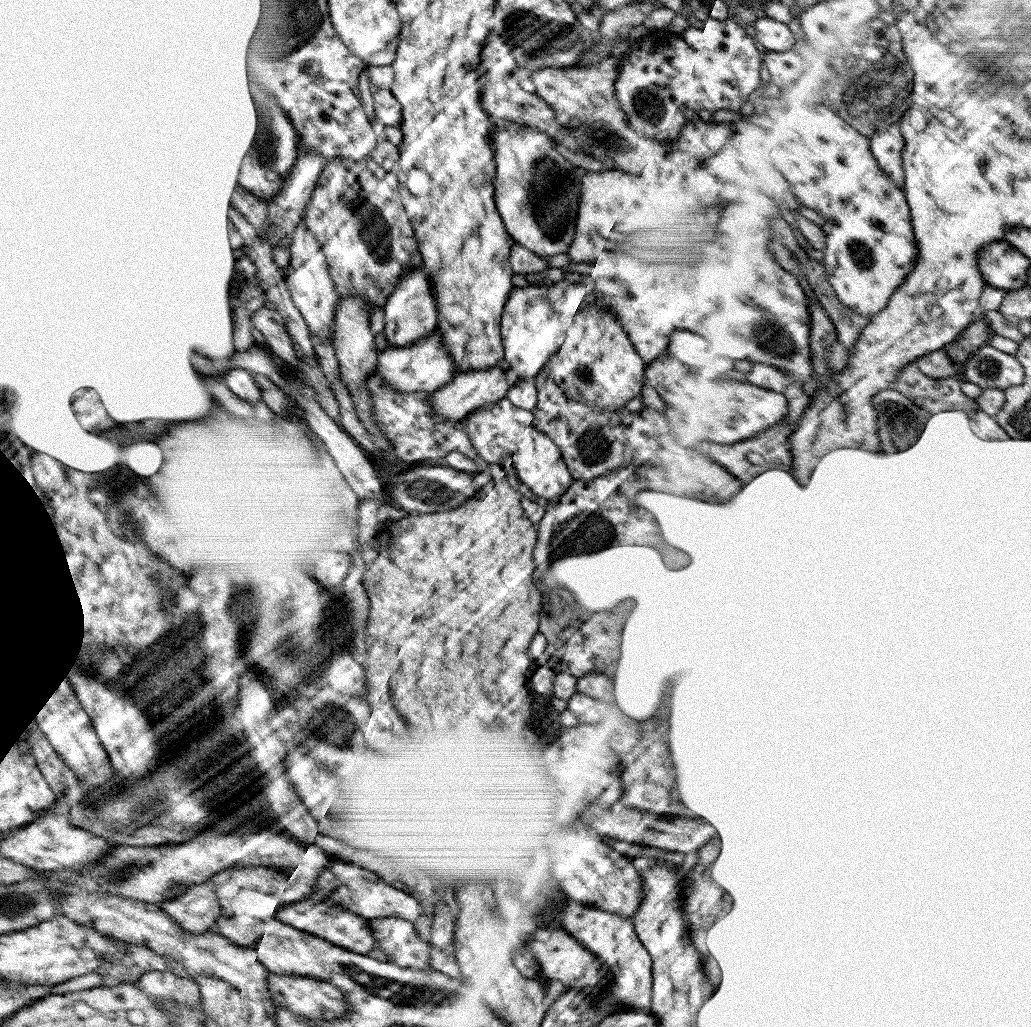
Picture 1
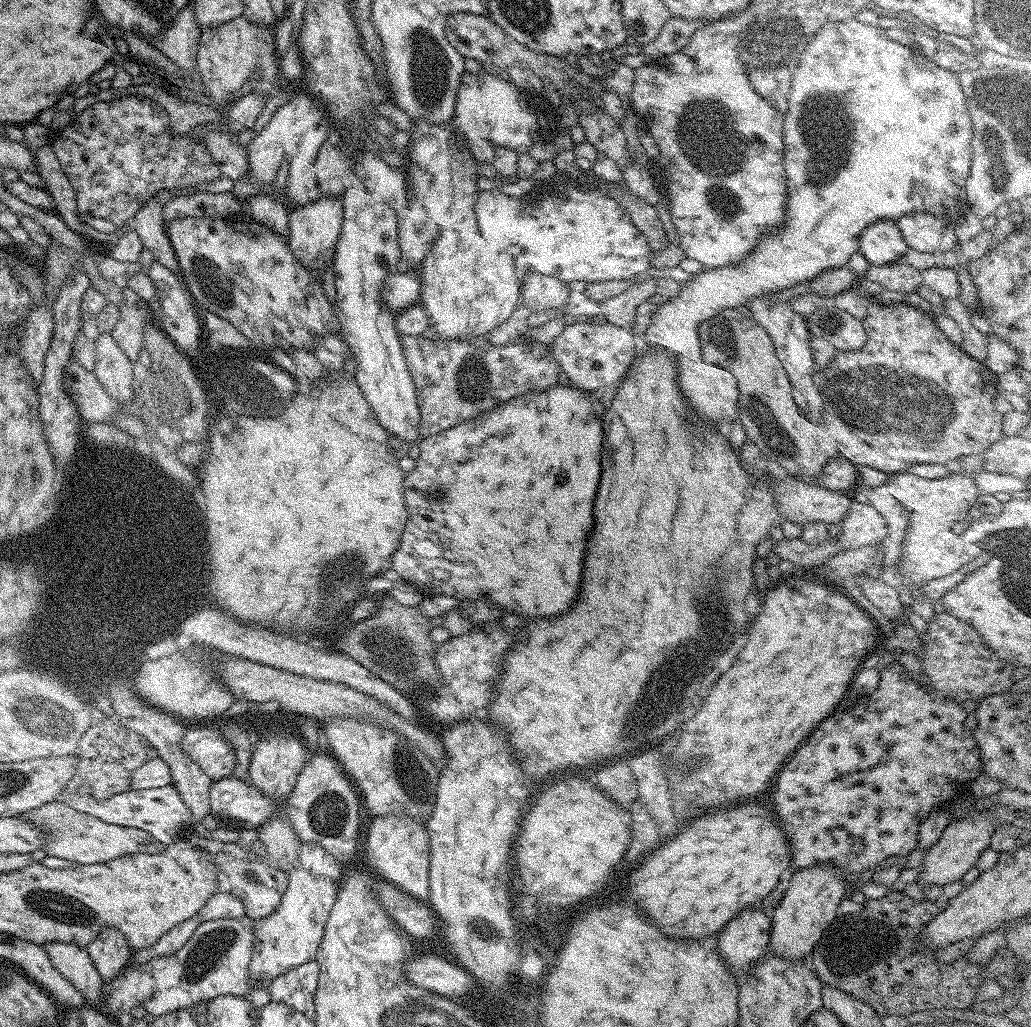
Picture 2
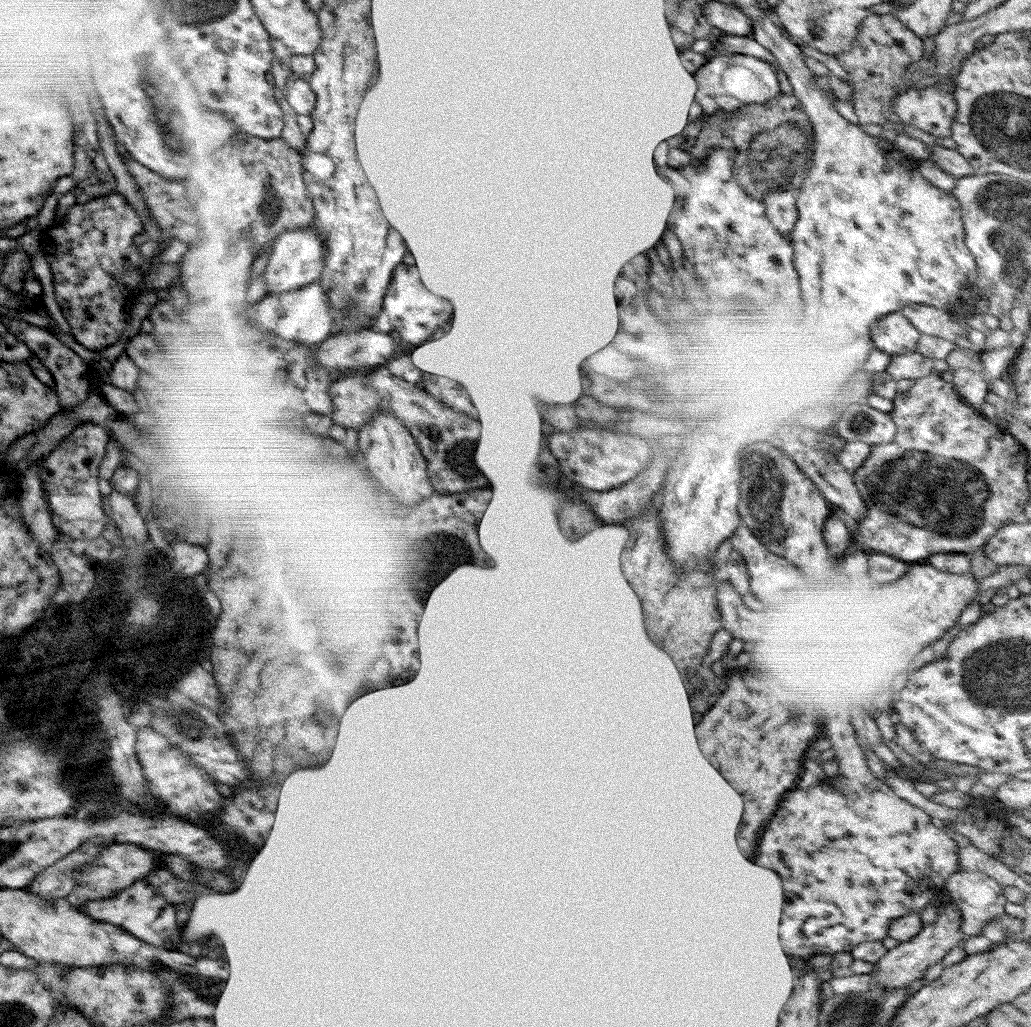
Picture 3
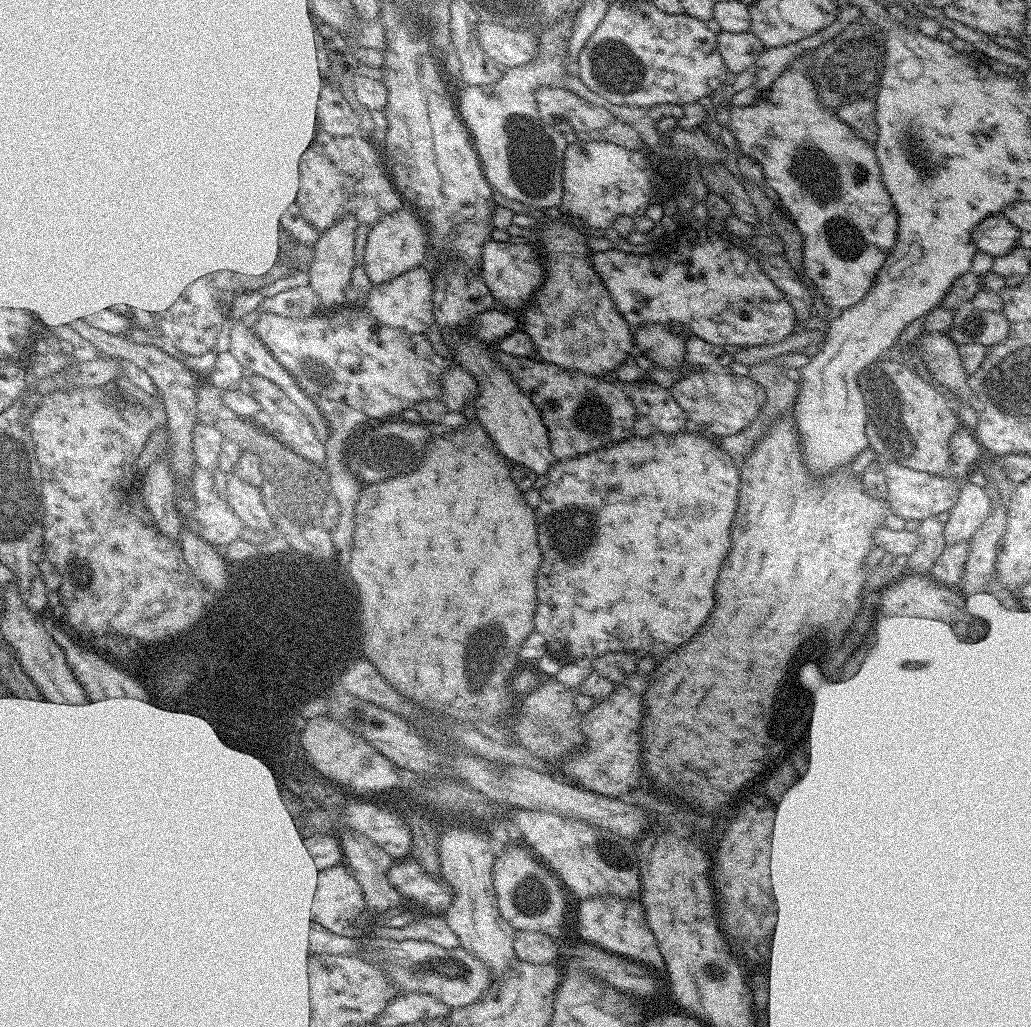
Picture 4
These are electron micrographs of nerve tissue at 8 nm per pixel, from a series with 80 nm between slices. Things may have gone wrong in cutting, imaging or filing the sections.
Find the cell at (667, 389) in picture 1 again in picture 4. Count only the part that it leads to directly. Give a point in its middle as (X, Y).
(665, 348)

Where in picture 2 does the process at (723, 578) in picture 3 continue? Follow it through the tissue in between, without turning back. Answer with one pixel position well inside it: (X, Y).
(799, 553)

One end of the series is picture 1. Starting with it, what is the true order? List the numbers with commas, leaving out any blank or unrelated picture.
1, 3, 4, 2

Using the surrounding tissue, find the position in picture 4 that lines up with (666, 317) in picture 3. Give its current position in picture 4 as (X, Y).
(763, 253)

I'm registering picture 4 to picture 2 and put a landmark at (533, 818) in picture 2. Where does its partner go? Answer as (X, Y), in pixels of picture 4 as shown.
(725, 845)

